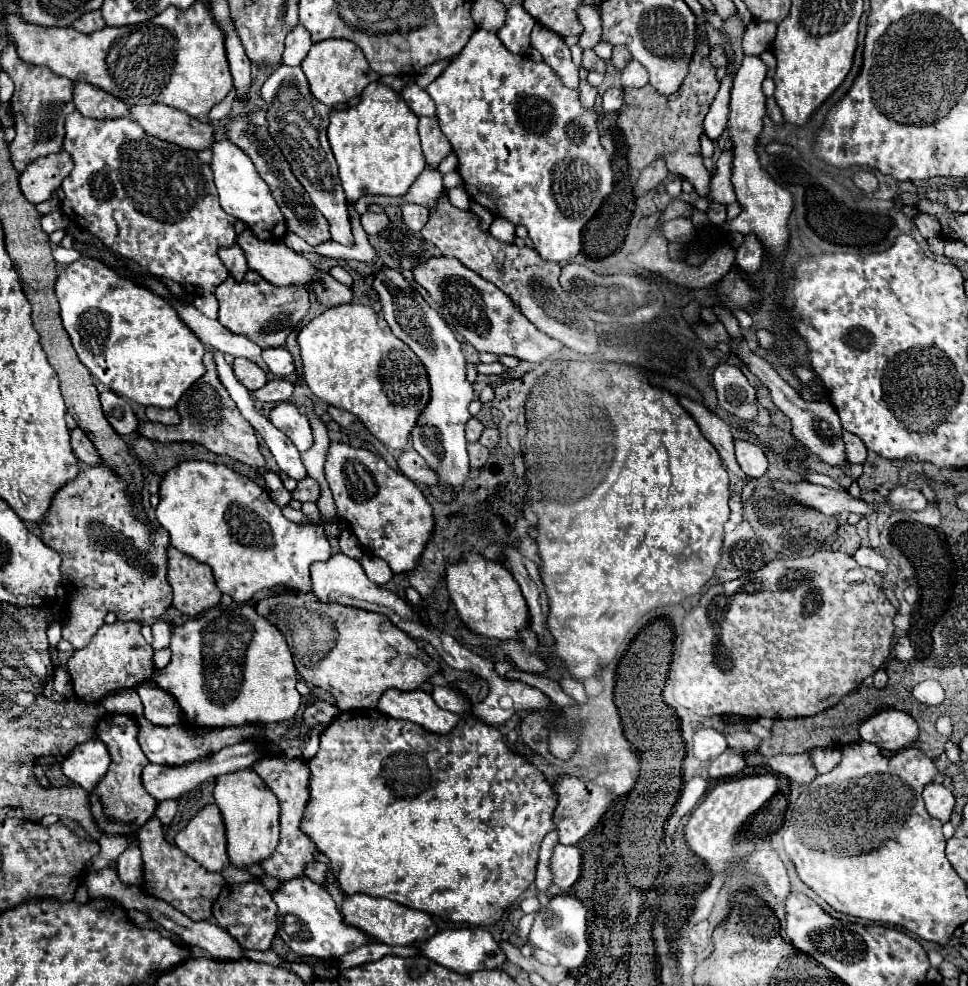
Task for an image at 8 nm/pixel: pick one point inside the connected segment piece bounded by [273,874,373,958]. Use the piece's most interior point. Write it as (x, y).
(308, 921)

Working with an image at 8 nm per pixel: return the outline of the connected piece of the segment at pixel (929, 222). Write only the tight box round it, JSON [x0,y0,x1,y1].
[913,214,941,238]

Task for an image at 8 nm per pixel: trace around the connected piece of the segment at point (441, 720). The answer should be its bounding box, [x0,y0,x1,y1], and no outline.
[377,690,459,734]

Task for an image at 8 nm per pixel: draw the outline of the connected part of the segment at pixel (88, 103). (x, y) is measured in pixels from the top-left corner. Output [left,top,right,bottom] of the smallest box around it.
[75,82,129,118]

